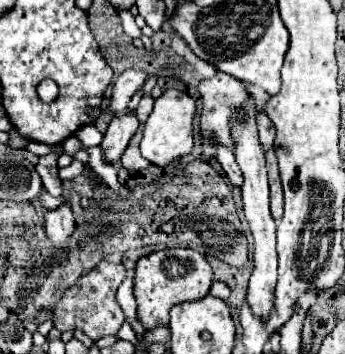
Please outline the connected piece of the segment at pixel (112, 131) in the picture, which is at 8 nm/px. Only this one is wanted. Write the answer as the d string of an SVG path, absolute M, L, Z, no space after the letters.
M123 115L123 117L115 117L109 123L109 129L101 141L101 149L103 149L103 159L107 163L119 163L123 151L129 145L129 139L135 135L139 127L137 115Z

